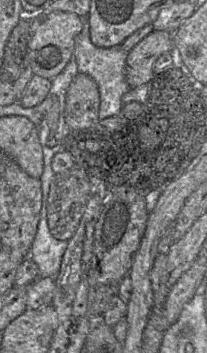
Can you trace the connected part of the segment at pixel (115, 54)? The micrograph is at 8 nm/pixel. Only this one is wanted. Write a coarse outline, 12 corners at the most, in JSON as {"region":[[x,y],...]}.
{"region":[[87,16],[75,38],[78,73],[100,94],[99,119],[119,116],[128,52],[95,46]]}

